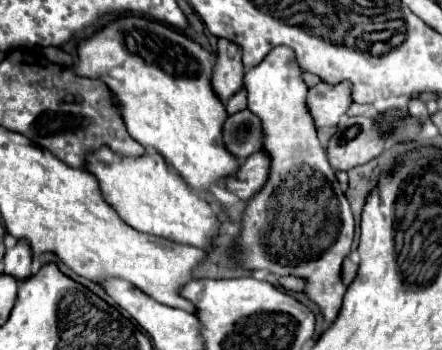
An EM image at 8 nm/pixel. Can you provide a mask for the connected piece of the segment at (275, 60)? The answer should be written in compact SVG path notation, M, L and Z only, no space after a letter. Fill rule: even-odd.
M274 48L266 56L266 62L246 72L244 86L248 90L248 110L262 122L262 150L270 156L270 174L262 190L248 200L242 212L242 228L228 254L238 260L236 264L240 268L246 270L268 270L276 276L302 278L302 292L320 308L322 318L330 324L338 316L342 298L346 294L346 286L342 284L342 262L354 242L354 216L340 188L336 172L330 168L326 152L318 142L314 120L310 120L306 112L308 88L302 80L302 70L298 68L298 64L294 64L294 52L290 52L290 48ZM304 168L310 168L312 172L316 172L316 176L306 176Z

